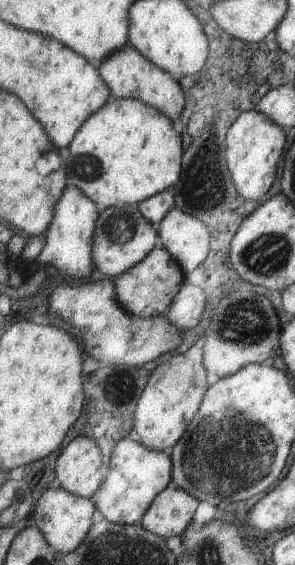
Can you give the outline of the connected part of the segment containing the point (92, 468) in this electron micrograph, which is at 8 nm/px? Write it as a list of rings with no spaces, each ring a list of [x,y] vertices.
[[[75,437],[63,447],[54,465],[59,487],[84,498],[97,491],[107,470],[99,447],[87,437]]]

